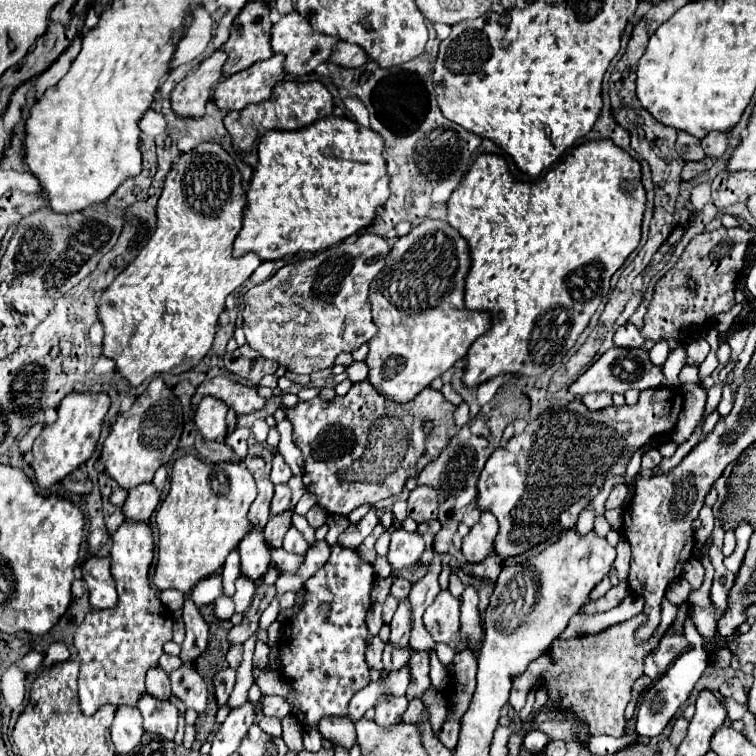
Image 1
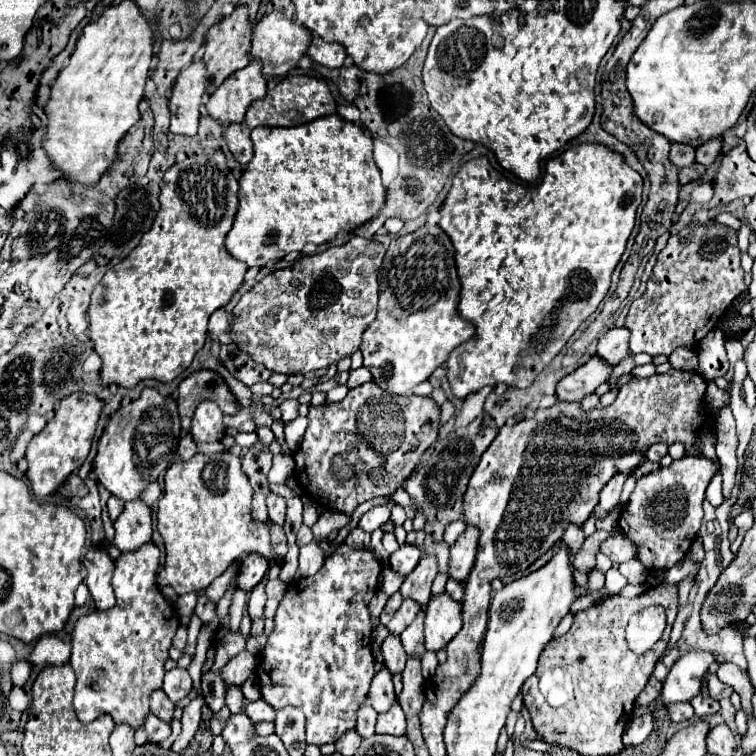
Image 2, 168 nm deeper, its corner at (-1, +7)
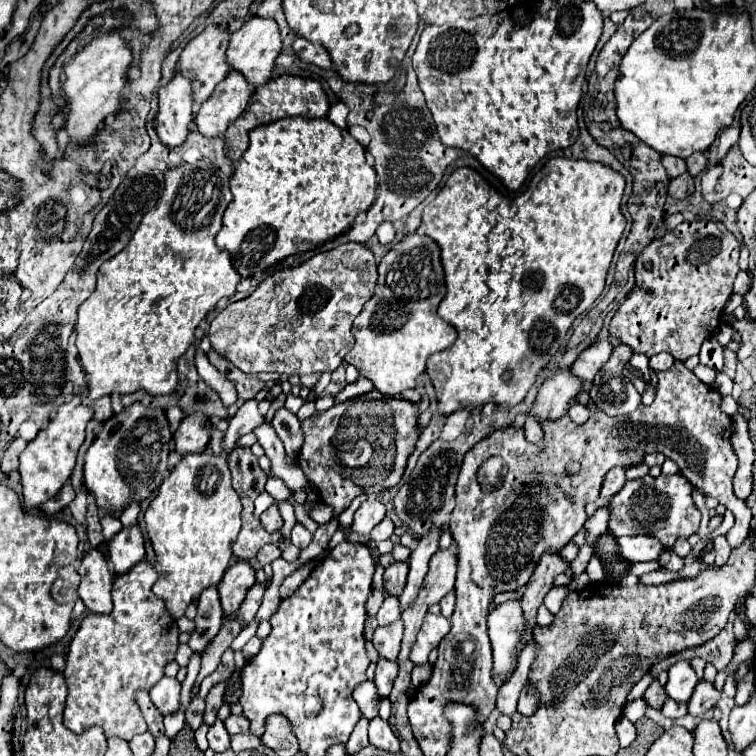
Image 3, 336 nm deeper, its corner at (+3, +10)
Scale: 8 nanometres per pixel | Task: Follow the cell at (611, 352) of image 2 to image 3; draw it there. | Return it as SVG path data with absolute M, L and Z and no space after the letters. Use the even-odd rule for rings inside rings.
M608 340L604 342L598 342L598 344L592 344L590 348L586 348L578 358L576 362L570 366L570 372L580 378L582 382L592 382L596 372L604 366L604 362L610 358L610 352L612 352L612 346Z

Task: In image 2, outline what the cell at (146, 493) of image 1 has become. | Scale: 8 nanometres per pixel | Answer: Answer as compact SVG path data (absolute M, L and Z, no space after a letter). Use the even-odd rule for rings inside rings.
M138 497L136 501L126 501L124 511L114 521L116 537L114 545L120 551L134 551L152 537L152 511Z

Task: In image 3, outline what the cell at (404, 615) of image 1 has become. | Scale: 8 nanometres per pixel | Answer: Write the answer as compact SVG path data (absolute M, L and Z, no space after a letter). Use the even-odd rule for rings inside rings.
M378 660L376 664L376 676L374 676L374 684L378 688L378 696L386 698L392 690L392 682L396 678L396 662L390 660Z

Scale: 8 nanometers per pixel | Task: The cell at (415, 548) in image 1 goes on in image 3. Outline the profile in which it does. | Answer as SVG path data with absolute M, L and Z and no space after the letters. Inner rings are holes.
M394 562L384 570L384 590L388 596L400 596L400 590L404 590L408 574L408 564L406 562Z

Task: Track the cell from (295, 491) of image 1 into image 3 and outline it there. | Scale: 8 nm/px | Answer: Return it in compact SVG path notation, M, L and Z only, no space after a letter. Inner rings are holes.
M264 491L254 502L254 515L256 518L260 518L263 512L265 512L272 504L275 503L274 498Z

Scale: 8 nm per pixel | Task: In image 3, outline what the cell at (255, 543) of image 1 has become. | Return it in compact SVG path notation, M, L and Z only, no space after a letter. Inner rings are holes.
M240 560L226 570L222 582L218 584L224 618L232 616L240 608L242 600L246 598L246 592L254 586L254 582L256 582L256 572L250 566L250 562Z

